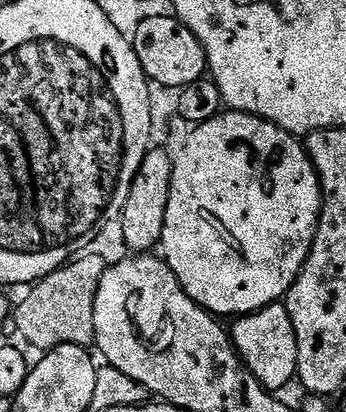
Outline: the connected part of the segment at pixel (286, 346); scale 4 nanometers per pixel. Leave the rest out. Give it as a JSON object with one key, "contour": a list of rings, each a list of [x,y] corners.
{"contour":[[[282,302],[270,303],[268,307],[255,311],[252,315],[238,316],[234,323],[235,328],[232,326],[229,331],[231,341],[240,359],[253,373],[253,377],[257,377],[262,387],[266,387],[272,393],[279,393],[282,392],[282,387],[296,382],[299,373],[297,333]]]}

